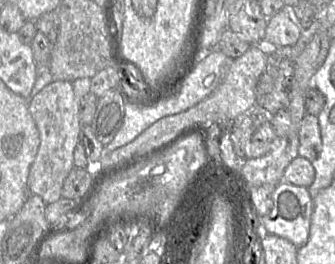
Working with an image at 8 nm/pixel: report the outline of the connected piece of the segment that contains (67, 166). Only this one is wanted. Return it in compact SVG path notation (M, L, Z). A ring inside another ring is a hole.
M53 81L45 86L33 98L28 100L28 110L33 117L40 135L40 145L35 160L30 166L27 185L29 196L38 195L46 205L61 198L65 179L74 167L74 149L79 142L80 119L79 99L74 94L72 82Z

